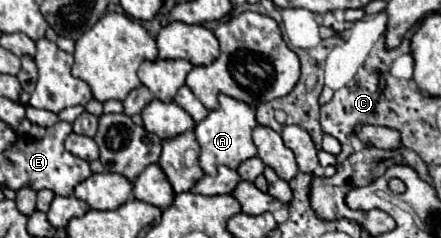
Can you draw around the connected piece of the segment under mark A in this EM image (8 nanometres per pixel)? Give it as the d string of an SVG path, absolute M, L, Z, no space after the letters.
M220 94L218 102L220 106L216 110L210 110L208 116L202 122L198 122L194 128L200 144L200 166L206 174L216 174L214 166L220 164L228 168L238 168L240 162L256 156L256 146L252 142L252 130L258 126L256 110L246 102L240 102L226 94Z

